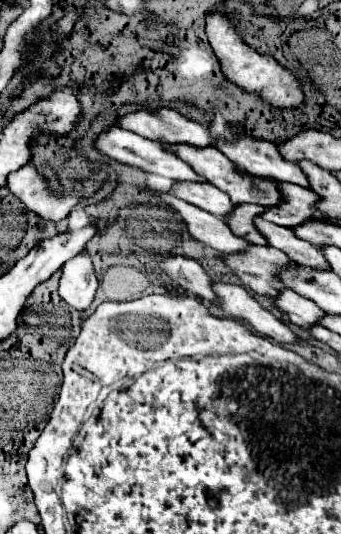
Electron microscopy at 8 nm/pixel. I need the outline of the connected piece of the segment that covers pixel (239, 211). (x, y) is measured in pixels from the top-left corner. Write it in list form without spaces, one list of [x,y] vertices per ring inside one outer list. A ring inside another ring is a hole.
[[[236,204],[234,214],[230,214],[230,218],[226,218],[226,224],[230,224],[230,230],[234,230],[234,234],[238,234],[240,238],[246,238],[252,244],[266,244],[264,236],[252,224],[252,218],[264,210],[266,208],[262,208],[258,204]]]

